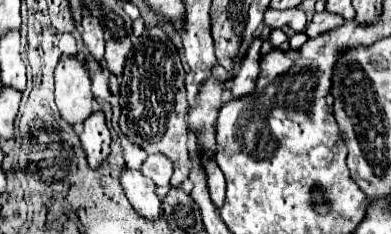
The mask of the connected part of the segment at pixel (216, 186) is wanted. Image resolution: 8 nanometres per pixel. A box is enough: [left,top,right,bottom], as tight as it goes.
[204,161,226,209]

